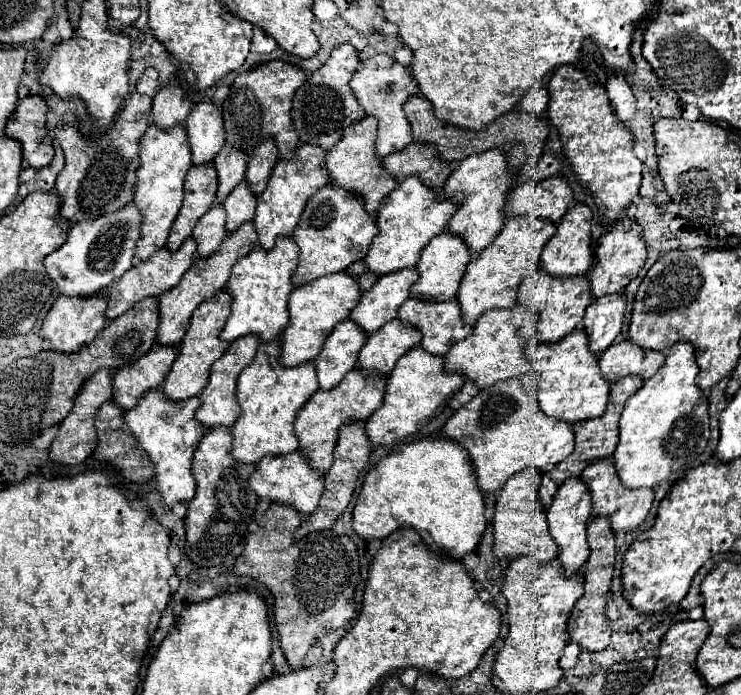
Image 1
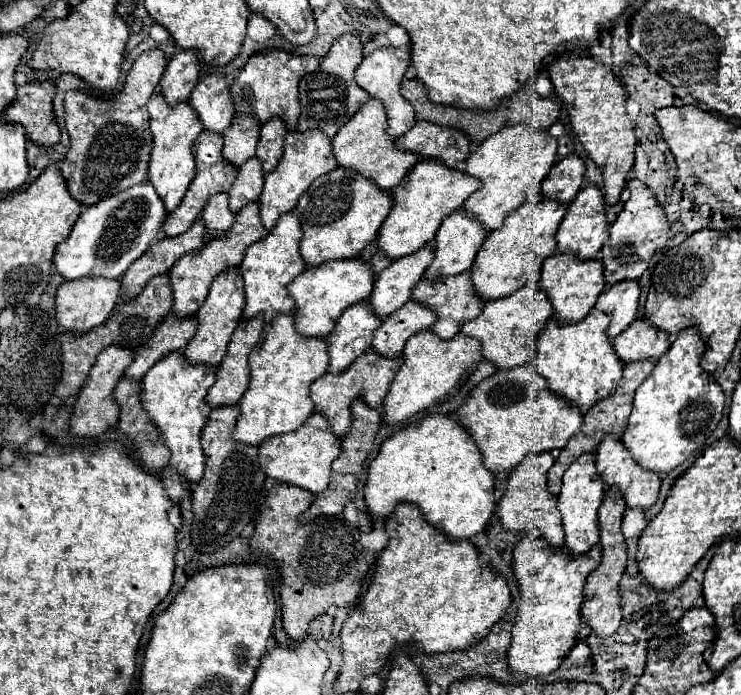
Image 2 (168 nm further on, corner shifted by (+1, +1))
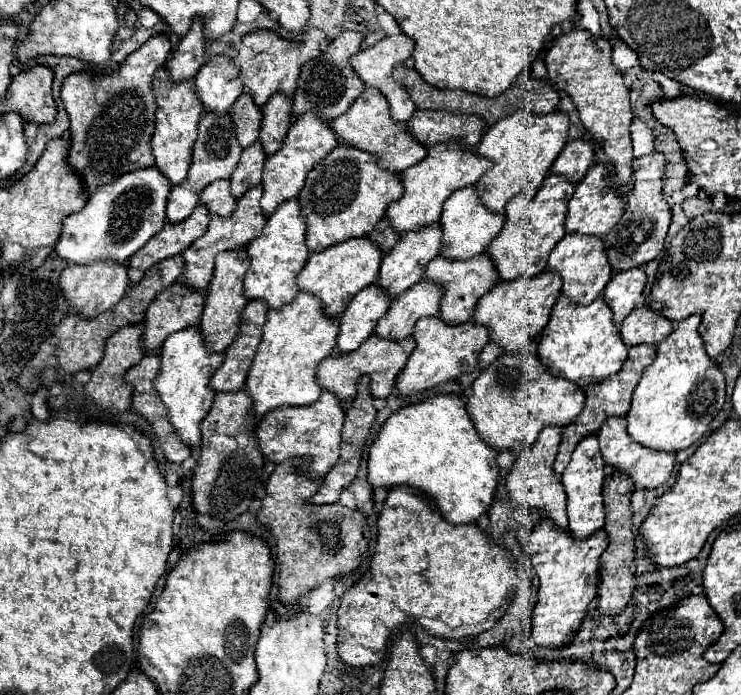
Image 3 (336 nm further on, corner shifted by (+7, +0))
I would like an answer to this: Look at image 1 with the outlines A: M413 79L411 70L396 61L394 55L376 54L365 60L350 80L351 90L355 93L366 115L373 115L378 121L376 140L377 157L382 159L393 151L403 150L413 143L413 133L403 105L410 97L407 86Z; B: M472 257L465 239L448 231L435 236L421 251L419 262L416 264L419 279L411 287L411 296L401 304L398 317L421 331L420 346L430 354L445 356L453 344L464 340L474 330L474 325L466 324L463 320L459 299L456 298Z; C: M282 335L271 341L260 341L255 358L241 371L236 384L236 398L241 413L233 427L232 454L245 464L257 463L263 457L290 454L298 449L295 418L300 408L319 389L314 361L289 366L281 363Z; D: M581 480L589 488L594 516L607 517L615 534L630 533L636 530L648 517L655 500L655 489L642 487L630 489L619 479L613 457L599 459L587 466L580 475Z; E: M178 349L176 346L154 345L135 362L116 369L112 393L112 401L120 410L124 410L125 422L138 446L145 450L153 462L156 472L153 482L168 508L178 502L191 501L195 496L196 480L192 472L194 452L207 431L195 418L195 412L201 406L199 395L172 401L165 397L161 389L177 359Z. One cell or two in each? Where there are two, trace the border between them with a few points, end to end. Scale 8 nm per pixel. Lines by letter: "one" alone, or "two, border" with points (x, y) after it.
A: one
B: two, border (411, 296), (429, 300), (455, 297)
C: one
D: one
E: two, border (160, 388), (152, 387), (132, 407), (124, 411)

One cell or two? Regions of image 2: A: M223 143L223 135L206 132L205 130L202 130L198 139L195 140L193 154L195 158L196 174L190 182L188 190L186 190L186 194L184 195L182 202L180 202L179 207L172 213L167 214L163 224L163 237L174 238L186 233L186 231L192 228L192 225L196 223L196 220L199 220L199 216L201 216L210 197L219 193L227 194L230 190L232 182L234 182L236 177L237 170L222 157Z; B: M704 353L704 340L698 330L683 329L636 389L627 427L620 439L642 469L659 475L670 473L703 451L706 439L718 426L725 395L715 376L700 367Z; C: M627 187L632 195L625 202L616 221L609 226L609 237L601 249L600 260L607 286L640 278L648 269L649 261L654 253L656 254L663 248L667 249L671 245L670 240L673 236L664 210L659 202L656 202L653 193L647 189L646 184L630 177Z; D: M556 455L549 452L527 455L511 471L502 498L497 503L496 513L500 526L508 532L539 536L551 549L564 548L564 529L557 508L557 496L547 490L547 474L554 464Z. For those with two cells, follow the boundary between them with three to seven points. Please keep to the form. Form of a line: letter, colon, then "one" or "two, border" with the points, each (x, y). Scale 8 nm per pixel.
A: one
B: one
C: one
D: one

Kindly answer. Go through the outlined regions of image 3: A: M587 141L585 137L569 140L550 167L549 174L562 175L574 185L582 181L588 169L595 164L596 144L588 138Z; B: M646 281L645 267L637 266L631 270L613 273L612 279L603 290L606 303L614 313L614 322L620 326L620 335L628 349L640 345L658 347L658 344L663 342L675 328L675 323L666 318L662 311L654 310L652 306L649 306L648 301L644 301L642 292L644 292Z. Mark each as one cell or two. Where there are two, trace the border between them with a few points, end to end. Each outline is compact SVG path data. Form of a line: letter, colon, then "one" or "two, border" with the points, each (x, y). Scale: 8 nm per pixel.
A: one
B: two, border (644, 301), (631, 312), (619, 325)

